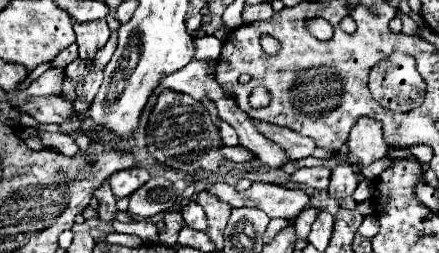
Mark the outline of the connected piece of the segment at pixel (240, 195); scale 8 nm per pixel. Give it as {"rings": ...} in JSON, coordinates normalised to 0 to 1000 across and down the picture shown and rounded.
{"rings":[[[483,719],[469,727],[469,759],[501,783],[506,798],[519,798],[528,822],[588,822],[606,838],[610,862],[674,870],[679,846],[706,814],[706,775],[697,775],[697,759],[606,719],[579,719],[560,759],[542,759],[533,735],[510,719]]]}

